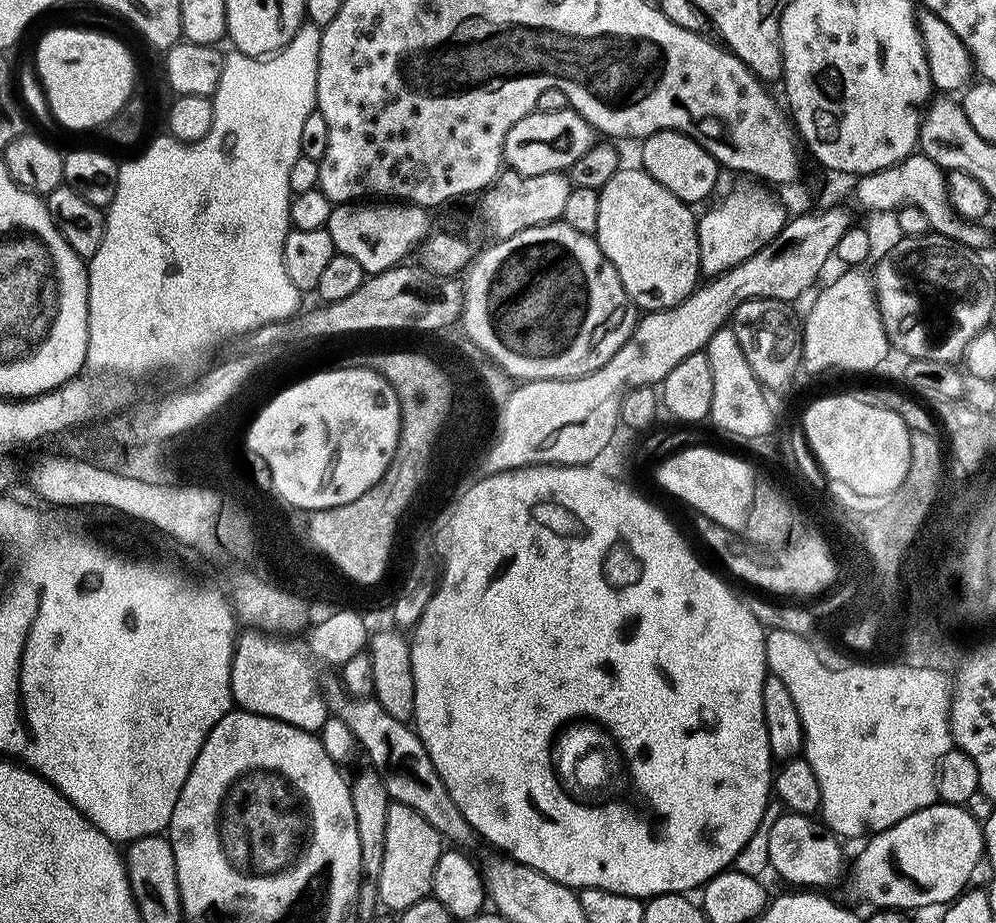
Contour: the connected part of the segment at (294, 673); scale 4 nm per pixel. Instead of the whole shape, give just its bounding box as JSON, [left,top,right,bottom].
[232,630,330,734]

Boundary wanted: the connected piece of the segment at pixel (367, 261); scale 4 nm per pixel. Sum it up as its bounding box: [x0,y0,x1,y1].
[328,202,429,274]

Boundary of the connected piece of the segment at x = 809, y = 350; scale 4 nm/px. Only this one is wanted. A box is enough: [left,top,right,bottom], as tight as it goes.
[802,270,890,373]

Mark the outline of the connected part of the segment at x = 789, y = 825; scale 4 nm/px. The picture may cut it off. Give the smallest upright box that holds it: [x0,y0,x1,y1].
[766,814,845,886]

